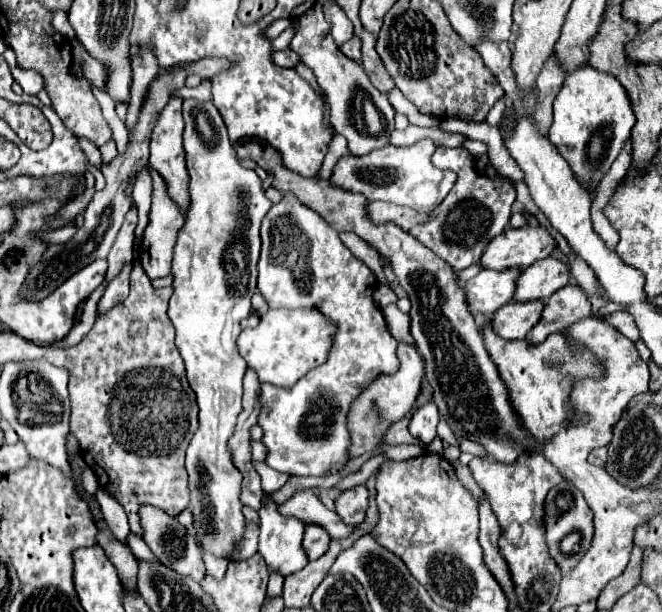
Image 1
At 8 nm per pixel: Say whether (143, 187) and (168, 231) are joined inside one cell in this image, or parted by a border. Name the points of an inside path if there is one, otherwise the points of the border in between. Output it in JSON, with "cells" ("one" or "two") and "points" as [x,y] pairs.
{"cells":"two","points":[[139,250],[142,247],[142,238],[144,230],[148,226],[150,208],[152,207],[153,180],[149,169]]}

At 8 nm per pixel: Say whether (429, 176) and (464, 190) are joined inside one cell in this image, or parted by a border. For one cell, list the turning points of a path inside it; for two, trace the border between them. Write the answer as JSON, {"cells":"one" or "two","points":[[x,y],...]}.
{"cells":"two","points":[[381,201],[410,207],[423,213],[430,213],[440,204],[455,186],[457,174],[450,169],[439,169],[432,164],[431,157],[435,147]]}

